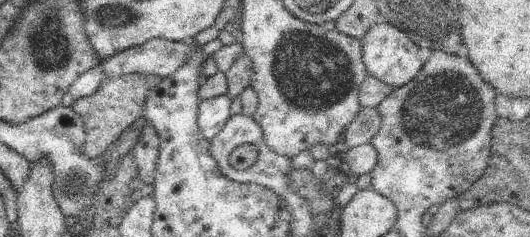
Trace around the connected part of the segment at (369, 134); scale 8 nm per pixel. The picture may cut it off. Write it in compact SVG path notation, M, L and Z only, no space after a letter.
M362 107L361 112L343 132L345 144L349 149L371 142L379 133L382 119L376 109Z

